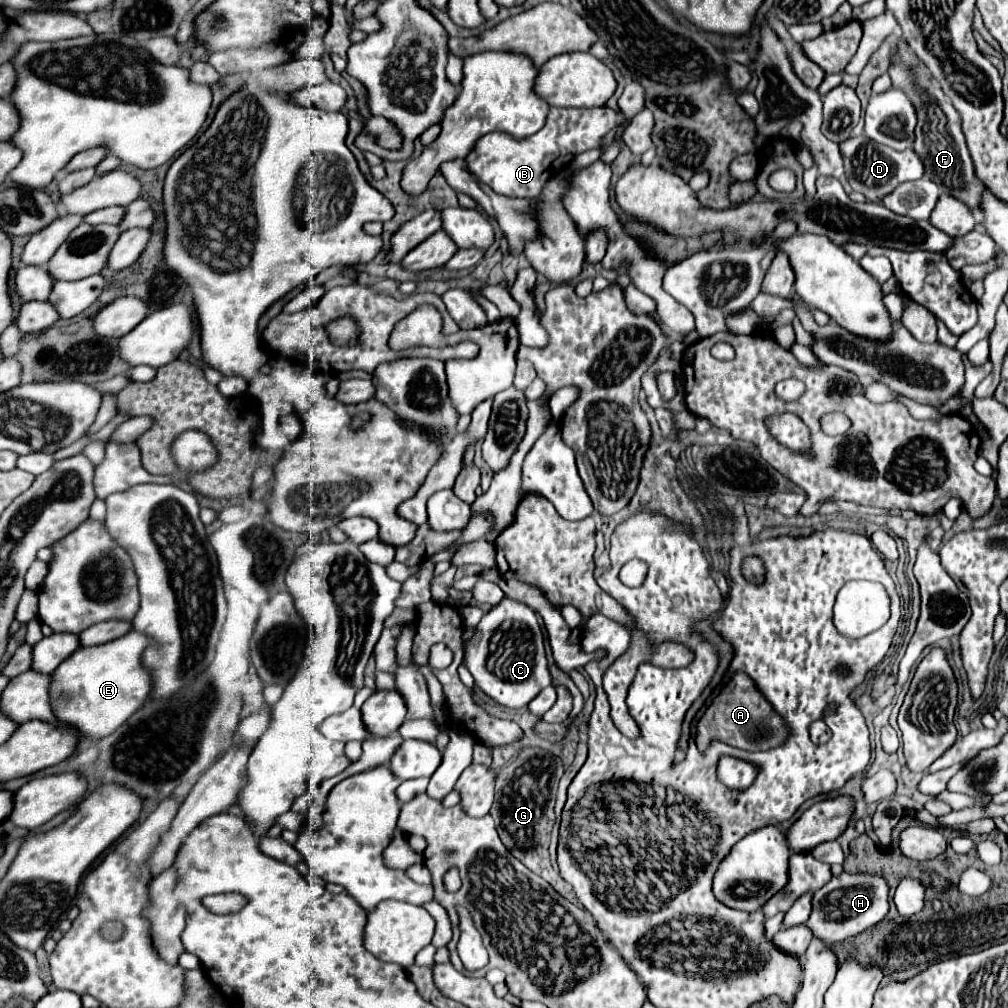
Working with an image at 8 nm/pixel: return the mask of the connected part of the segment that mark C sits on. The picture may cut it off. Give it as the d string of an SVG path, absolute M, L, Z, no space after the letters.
M504 597L488 613L484 613L472 637L466 639L464 665L472 673L476 687L480 687L490 699L510 709L526 707L534 695L552 685L536 611L510 597Z

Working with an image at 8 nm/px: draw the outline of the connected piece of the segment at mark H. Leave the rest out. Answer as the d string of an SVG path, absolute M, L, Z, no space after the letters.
M840 873L832 877L832 881L826 883L820 891L814 893L812 911L806 921L806 927L812 931L816 939L832 945L866 931L868 927L882 921L886 913L888 913L888 885L882 877L870 873L858 875Z

